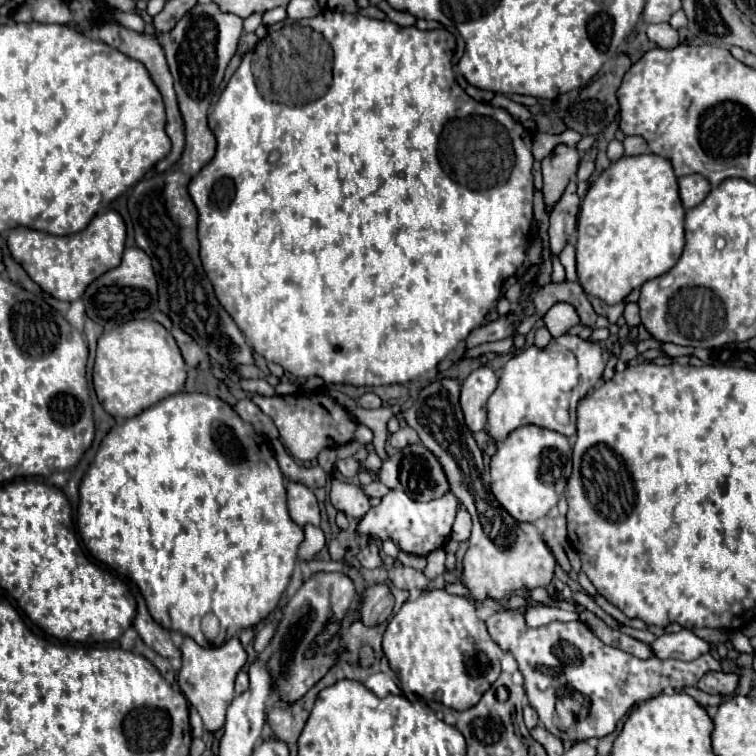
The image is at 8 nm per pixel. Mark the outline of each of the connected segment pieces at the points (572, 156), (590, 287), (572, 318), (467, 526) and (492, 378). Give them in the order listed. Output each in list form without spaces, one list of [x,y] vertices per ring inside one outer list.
[[[557,145],[549,157],[543,159],[543,197],[547,207],[553,207],[563,195],[569,179],[577,173],[579,153],[575,147]]]
[[[645,153],[645,155],[623,155],[619,161],[611,163],[597,179],[595,183],[591,183],[583,203],[581,203],[581,211],[579,211],[579,217],[577,217],[577,275],[579,275],[579,283],[583,287],[583,291],[589,295],[589,297],[599,297],[603,299],[605,303],[609,305],[615,305],[619,301],[623,301],[631,289],[637,289],[641,287],[645,281],[653,279],[653,277],[659,277],[663,273],[667,273],[675,263],[677,259],[681,257],[683,253],[683,245],[685,245],[685,209],[683,209],[683,203],[681,203],[681,197],[679,197],[679,185],[677,185],[677,177],[673,173],[673,167],[671,167],[671,161],[669,159],[663,159],[661,155],[655,155],[655,153]]]
[[[557,303],[547,311],[545,315],[545,325],[549,331],[563,331],[567,333],[571,327],[579,325],[579,315],[573,305],[569,303]]]
[[[461,507],[457,511],[455,523],[453,523],[453,531],[451,531],[451,539],[455,541],[467,541],[471,535],[471,515],[467,513],[465,507]]]
[[[477,367],[461,385],[461,409],[471,431],[483,431],[487,423],[487,399],[497,387],[497,375],[489,367]]]

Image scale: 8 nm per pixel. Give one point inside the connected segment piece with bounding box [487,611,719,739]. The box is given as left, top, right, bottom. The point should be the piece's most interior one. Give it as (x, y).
(558, 654)

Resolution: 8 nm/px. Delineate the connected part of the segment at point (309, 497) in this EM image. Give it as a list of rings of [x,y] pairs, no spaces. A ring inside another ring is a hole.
[[[287,481],[287,505],[289,505],[289,515],[297,525],[319,525],[321,515],[319,515],[319,505],[311,489],[307,489],[303,483],[297,481]]]

